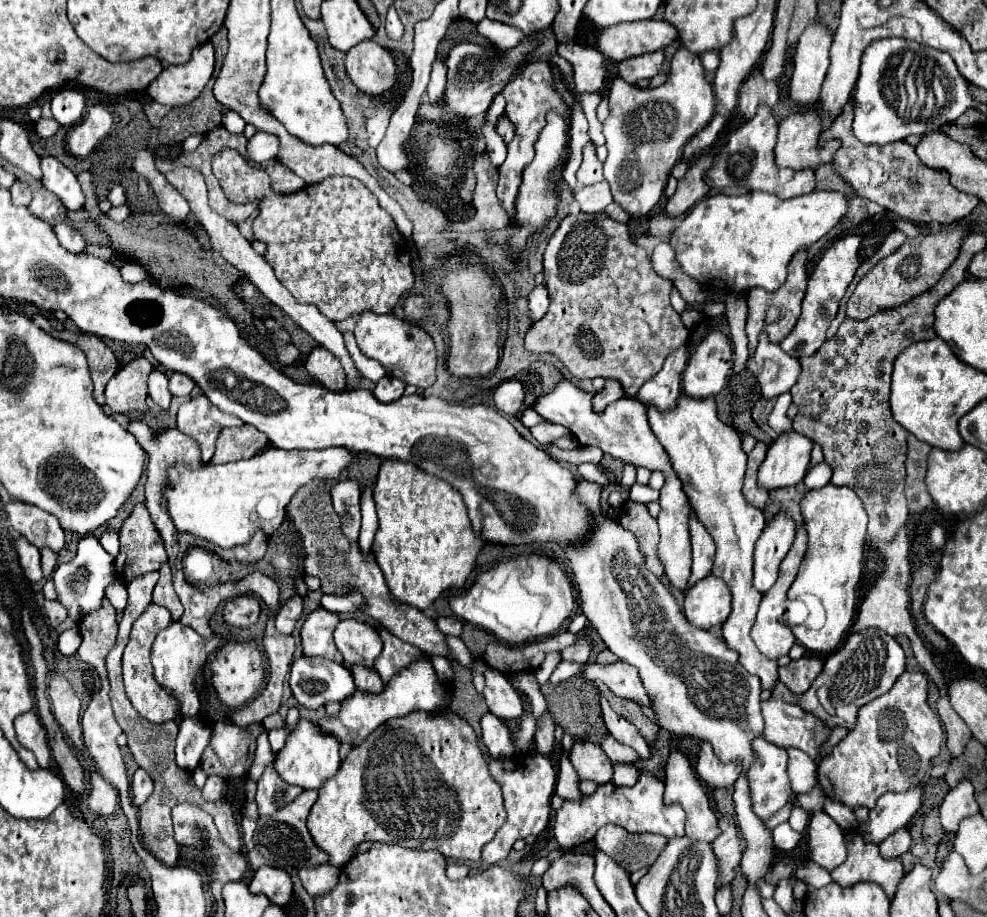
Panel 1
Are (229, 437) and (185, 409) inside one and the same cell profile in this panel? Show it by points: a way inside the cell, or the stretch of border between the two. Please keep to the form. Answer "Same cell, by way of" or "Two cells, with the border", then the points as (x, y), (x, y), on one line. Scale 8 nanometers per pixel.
Two cells, with the border (210, 463), (210, 460), (212, 459), (212, 456), (215, 452), (215, 443), (217, 437), (219, 436), (220, 430), (223, 427), (242, 427), (245, 423)

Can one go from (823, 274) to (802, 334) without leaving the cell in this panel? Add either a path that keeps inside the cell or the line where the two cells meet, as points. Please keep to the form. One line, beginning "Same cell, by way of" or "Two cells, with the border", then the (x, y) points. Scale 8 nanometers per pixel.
Same cell, by way of (804, 331)

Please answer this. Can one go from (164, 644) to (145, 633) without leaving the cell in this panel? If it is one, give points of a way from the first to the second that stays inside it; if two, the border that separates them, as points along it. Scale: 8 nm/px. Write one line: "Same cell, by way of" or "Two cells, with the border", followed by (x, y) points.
Two cells, with the border (173, 621), (156, 636), (152, 644), (150, 662), (152, 663), (155, 681), (163, 689), (171, 693), (171, 695), (174, 695), (175, 698)

